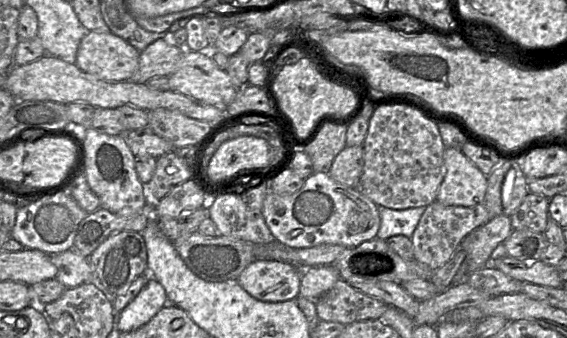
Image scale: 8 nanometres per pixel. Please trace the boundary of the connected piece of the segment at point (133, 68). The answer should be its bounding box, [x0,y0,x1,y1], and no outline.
[75,31,140,80]

